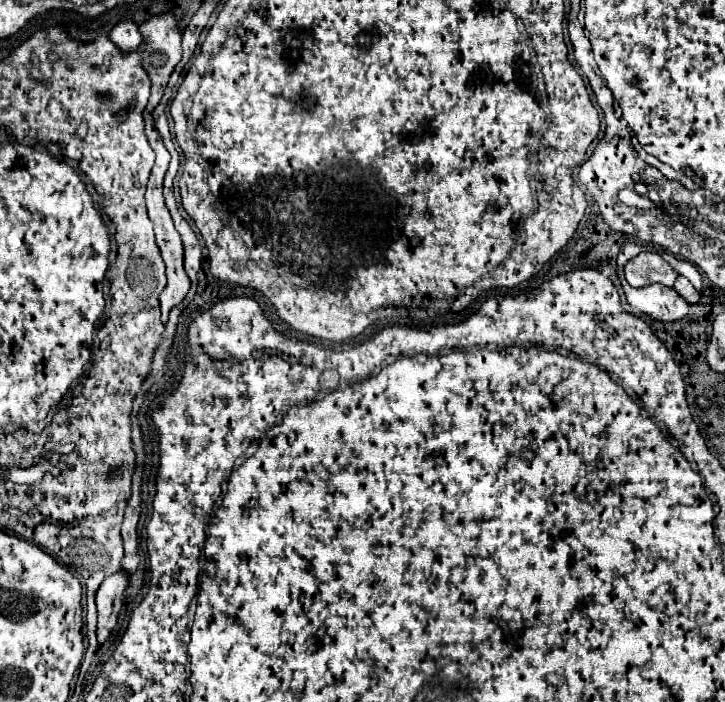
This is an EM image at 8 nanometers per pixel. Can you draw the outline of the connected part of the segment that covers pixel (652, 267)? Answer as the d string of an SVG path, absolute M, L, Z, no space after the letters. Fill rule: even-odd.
M641 252L625 264L625 278L631 286L647 286L653 283L673 286L677 277L677 272L657 252Z

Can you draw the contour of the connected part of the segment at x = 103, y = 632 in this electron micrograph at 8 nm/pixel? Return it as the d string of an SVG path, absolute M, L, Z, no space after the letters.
M119 570L101 582L101 588L97 590L97 598L95 598L97 612L99 612L99 616L97 616L99 644L103 644L109 638L111 630L115 628L117 614L123 604L123 594L127 588L129 588L129 578L127 578L125 570Z

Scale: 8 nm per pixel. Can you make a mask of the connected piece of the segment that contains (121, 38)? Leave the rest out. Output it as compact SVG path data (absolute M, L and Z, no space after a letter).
M131 18L121 20L119 24L115 24L115 28L111 30L111 40L115 44L119 44L119 48L123 48L125 52L131 52L131 48L137 48L141 44L141 32L137 22L133 22Z

